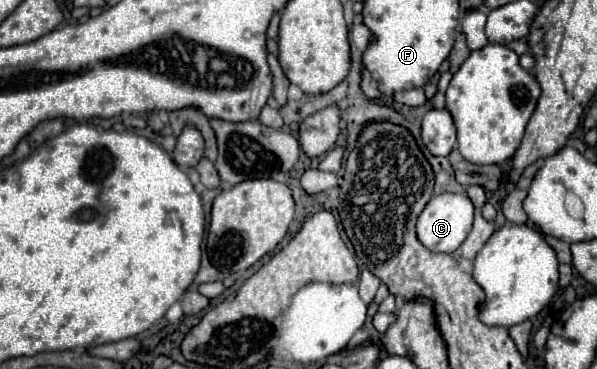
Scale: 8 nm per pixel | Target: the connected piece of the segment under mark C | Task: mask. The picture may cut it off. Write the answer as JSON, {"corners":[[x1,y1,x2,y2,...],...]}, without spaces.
{"corners":[[443,193,433,197,423,213,417,219,417,237,419,241,437,253,453,253,467,239,473,225,473,203,465,193]]}

